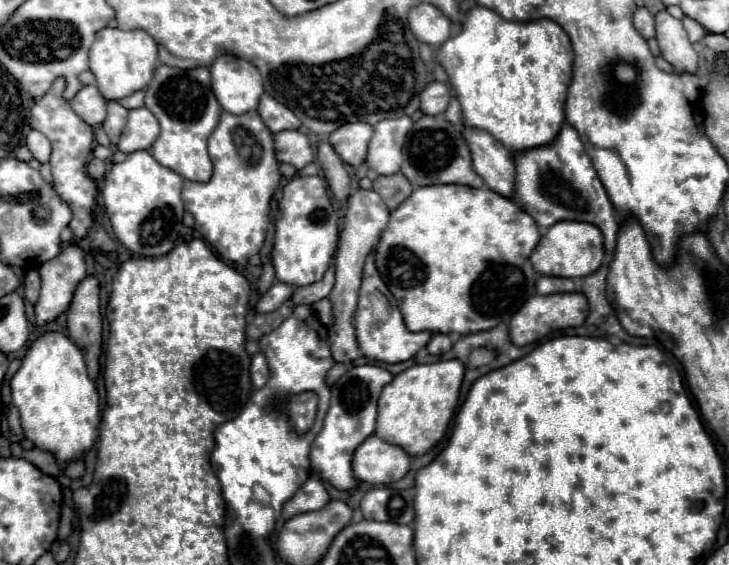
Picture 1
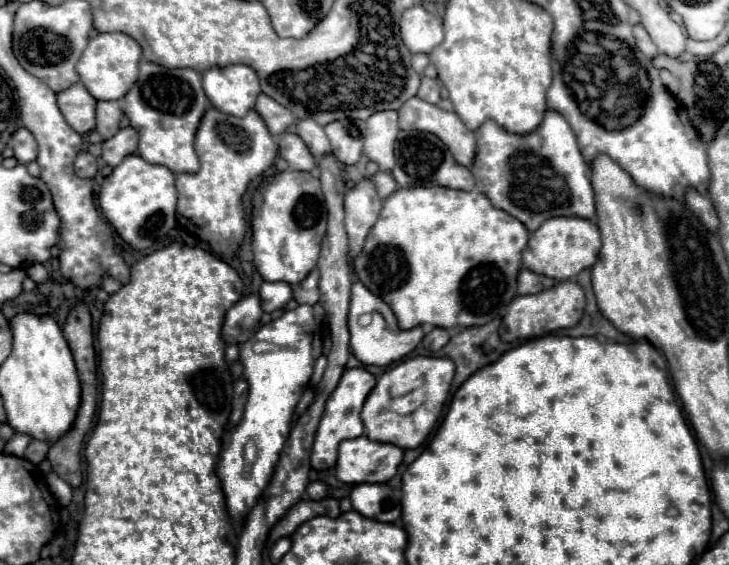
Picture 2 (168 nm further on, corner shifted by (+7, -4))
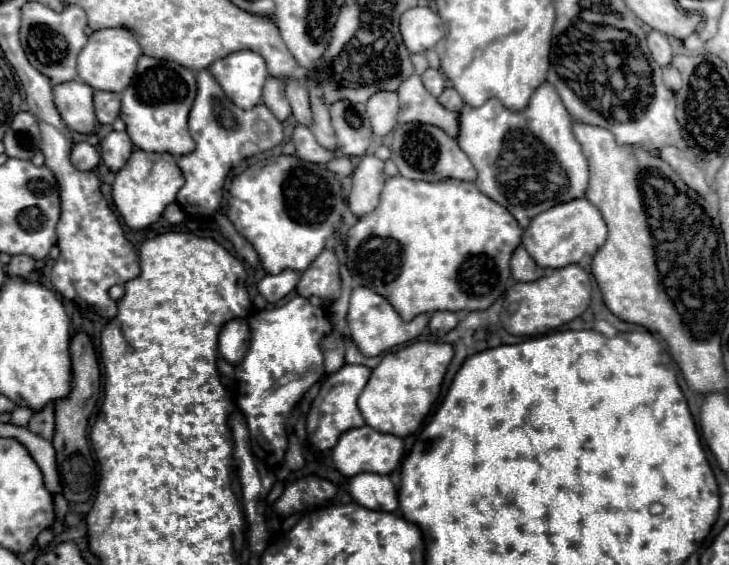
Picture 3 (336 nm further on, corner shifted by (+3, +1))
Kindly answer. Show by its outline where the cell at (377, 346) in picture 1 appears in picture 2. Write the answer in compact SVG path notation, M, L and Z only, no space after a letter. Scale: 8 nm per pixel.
M355 281L351 287L351 307L347 323L351 335L351 353L363 365L391 365L409 355L425 335L421 327L413 327L407 331L399 329L391 307L381 297L373 295L361 281Z

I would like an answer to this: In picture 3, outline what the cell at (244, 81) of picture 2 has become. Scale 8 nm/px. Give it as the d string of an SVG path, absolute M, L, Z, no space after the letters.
M251 50L233 52L213 62L209 72L225 90L227 98L243 110L249 110L261 102L261 88L269 76L265 60Z

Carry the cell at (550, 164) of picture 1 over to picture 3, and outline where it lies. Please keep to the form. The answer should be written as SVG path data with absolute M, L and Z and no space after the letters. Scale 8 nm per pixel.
M549 82L537 88L529 106L523 112L511 112L497 98L491 98L479 108L463 106L459 114L459 146L461 150L465 150L477 170L477 188L497 204L505 206L523 228L527 228L537 214L549 210L553 204L569 202L573 198L585 198L589 186L589 168L585 156L581 154L581 144L573 136L573 124L569 120L569 114L555 88L549 86Z

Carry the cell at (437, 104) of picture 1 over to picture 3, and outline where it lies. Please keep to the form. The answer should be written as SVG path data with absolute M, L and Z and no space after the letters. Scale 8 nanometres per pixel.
M429 68L429 70L421 76L421 80L423 80L423 86L425 86L433 96L439 96L439 94L443 92L443 88L445 88L445 80L443 80L443 76L441 76L439 70Z

